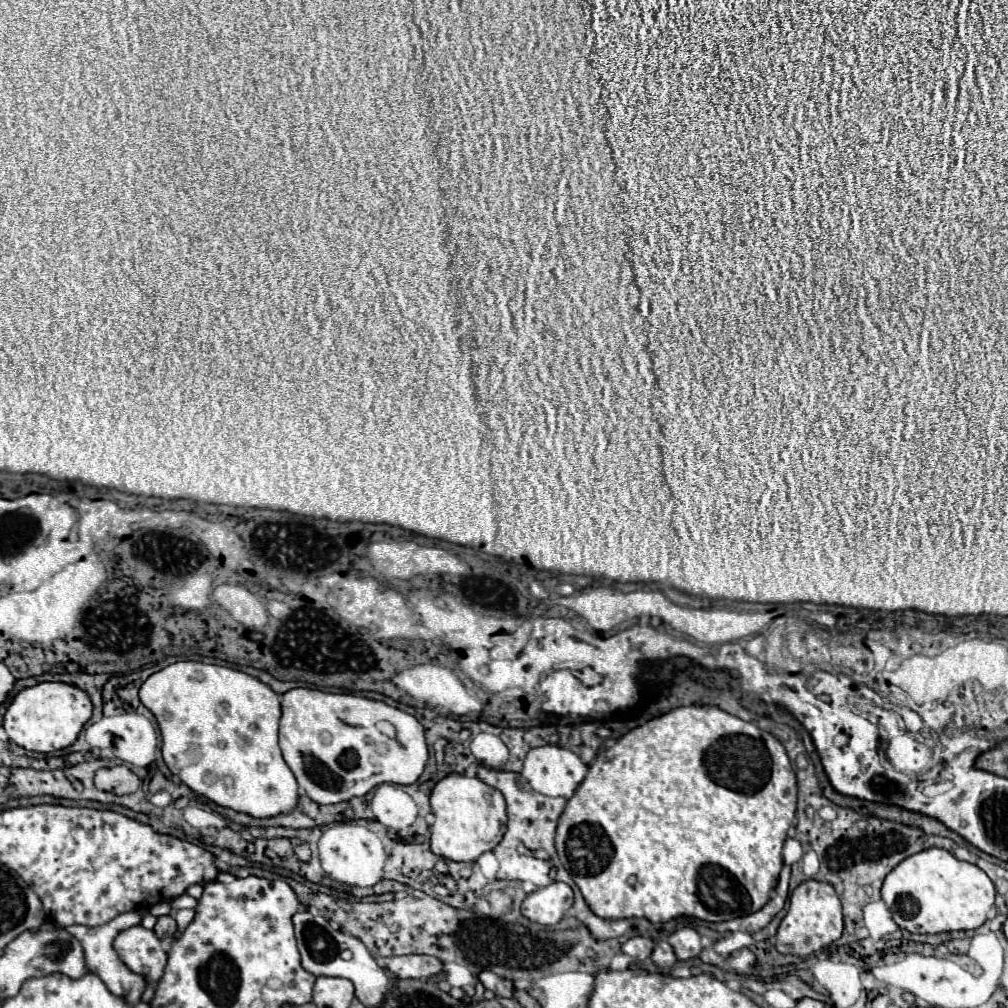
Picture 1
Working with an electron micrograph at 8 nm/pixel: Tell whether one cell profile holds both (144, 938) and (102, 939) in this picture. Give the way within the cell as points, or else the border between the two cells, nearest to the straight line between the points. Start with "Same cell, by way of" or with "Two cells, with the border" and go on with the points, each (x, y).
Two cells, with the border (140, 924), (120, 931), (112, 945), (118, 957), (134, 973), (143, 975), (148, 983)

